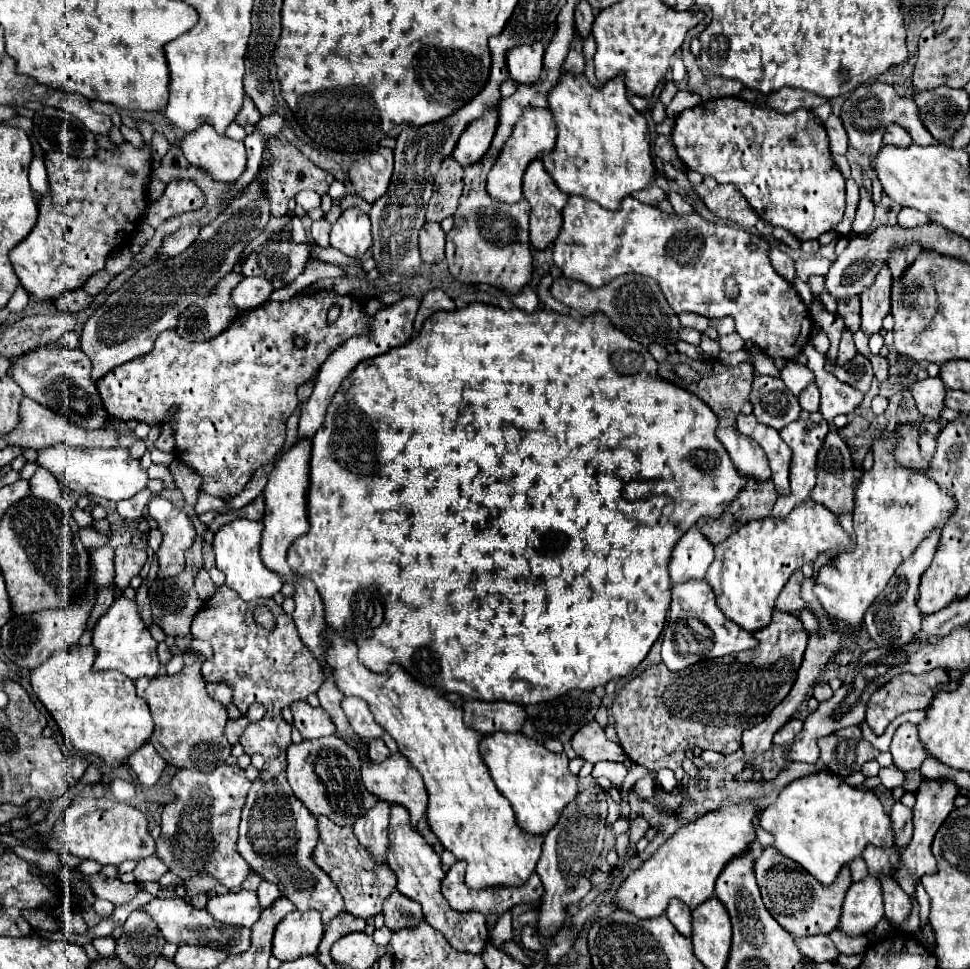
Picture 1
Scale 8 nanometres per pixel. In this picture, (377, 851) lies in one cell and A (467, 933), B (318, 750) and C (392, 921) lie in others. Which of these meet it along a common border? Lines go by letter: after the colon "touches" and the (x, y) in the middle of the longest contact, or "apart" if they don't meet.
A: touches (387, 833)
B: touches (365, 813)
C: apart

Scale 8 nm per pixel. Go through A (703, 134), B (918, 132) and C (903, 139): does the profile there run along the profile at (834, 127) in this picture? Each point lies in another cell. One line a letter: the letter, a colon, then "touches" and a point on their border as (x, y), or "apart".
A: touches (827, 139)
B: touches (846, 132)
C: apart

